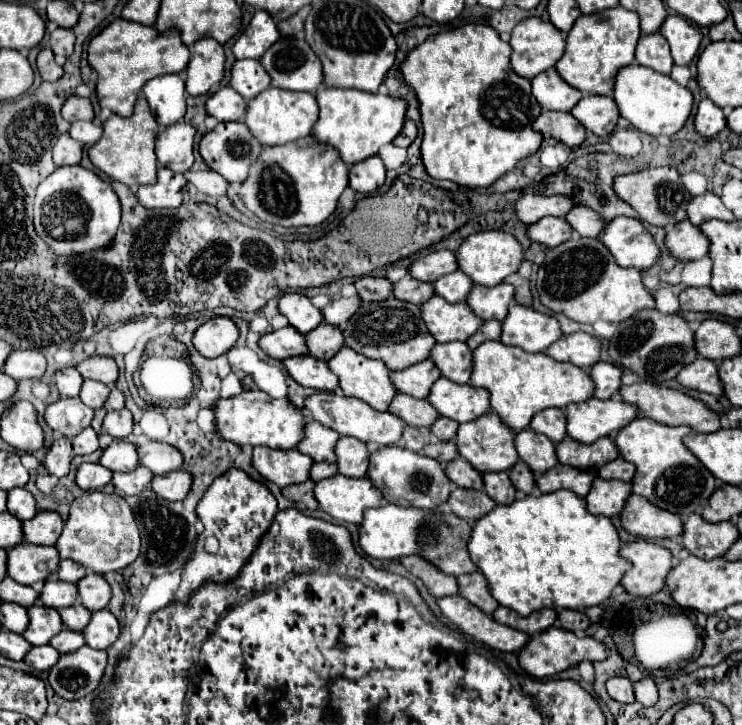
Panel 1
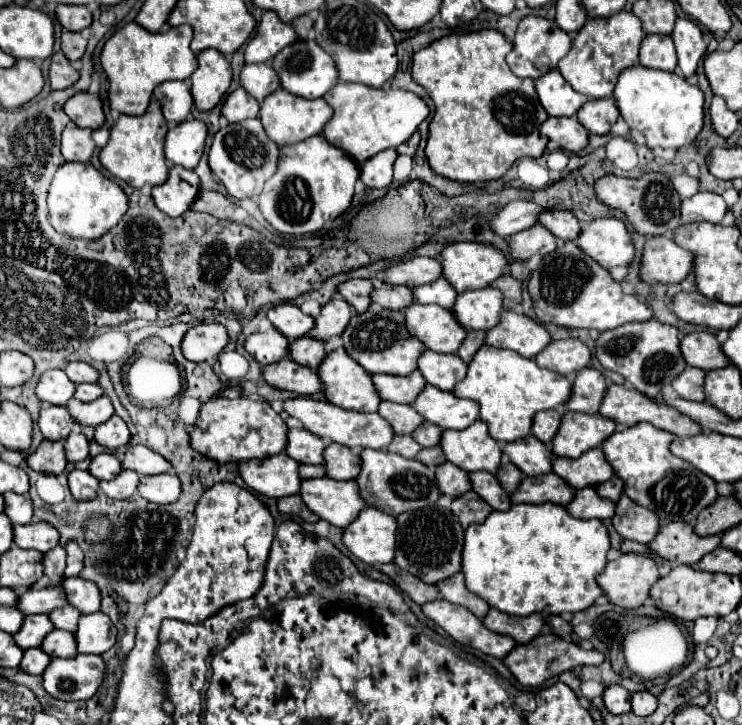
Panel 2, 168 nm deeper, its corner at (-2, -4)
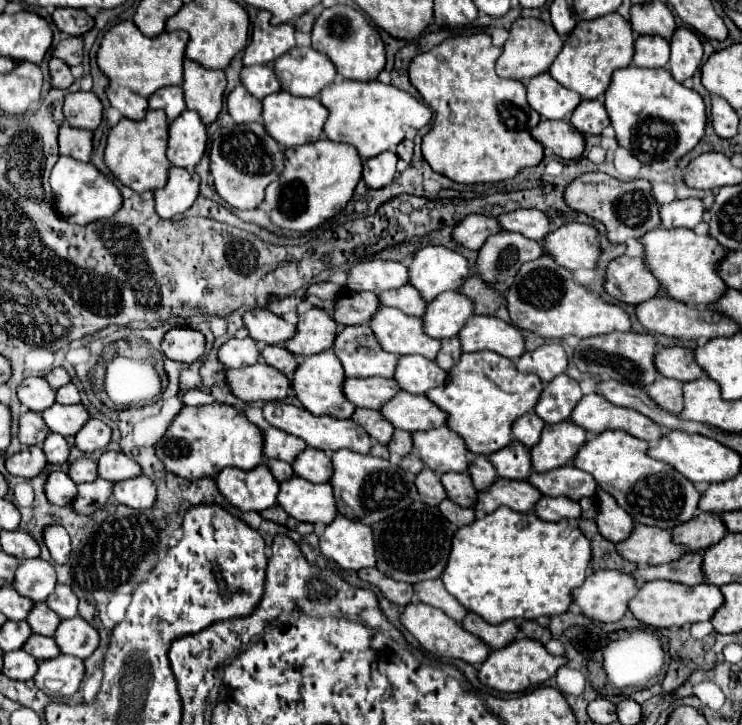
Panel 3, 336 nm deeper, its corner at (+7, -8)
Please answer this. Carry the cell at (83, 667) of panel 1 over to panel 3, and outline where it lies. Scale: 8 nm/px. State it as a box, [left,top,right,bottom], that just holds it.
[35,654,85,696]

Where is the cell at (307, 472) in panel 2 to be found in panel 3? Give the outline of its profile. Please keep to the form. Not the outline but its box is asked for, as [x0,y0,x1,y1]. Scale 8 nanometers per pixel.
[265,460,295,482]

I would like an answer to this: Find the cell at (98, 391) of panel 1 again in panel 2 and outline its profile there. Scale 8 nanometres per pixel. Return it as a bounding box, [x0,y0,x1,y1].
[74,384,102,402]

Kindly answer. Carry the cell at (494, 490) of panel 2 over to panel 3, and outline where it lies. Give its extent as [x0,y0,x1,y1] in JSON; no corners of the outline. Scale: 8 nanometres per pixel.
[441,472,479,508]

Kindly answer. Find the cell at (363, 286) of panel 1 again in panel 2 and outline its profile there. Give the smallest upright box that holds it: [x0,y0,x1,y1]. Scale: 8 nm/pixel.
[338,278,372,312]

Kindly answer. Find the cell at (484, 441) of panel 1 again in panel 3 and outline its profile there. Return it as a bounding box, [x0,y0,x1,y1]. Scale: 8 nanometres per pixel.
[413,426,471,476]

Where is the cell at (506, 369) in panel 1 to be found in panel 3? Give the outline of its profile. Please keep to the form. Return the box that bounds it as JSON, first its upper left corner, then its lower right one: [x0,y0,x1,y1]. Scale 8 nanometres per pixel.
[425,352,543,454]

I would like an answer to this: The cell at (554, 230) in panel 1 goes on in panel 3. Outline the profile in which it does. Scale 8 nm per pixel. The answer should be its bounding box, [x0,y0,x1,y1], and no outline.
[477,232,543,284]

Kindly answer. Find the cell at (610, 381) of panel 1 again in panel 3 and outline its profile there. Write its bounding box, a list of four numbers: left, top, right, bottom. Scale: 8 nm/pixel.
[535,374,583,424]

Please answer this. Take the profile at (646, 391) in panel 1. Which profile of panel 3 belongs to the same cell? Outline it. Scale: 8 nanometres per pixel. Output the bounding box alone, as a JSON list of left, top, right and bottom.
[571,394,663,444]

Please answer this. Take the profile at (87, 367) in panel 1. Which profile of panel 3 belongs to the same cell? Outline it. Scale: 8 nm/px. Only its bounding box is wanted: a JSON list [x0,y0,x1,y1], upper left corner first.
[45,368,71,388]

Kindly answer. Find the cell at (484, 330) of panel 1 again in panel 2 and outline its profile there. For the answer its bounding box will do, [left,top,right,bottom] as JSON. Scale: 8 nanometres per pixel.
[458,330,484,364]

